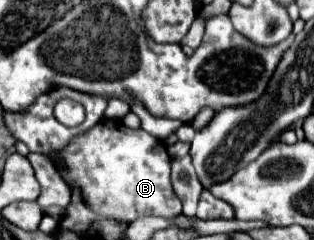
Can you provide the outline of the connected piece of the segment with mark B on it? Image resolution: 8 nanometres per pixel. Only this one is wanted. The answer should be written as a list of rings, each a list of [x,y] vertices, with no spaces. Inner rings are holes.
[[[104,119],[88,133],[78,135],[66,151],[58,153],[68,171],[60,171],[70,187],[80,187],[88,205],[98,215],[120,221],[134,221],[140,215],[174,217],[182,213],[182,203],[172,191],[170,159],[166,145],[144,129],[128,129],[122,121]]]

